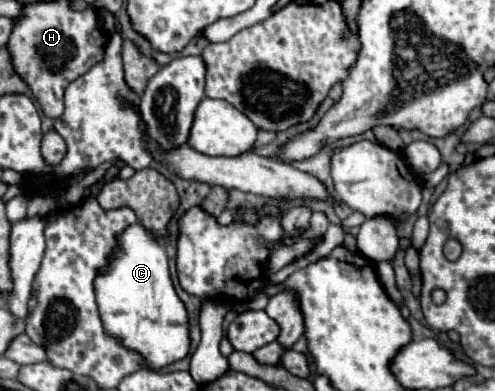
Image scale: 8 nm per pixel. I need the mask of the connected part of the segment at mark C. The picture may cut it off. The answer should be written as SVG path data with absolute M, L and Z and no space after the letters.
M141 223L129 225L117 235L117 247L109 255L109 265L105 267L105 271L97 273L97 277L95 277L95 297L97 297L97 307L99 307L99 315L101 315L105 333L109 337L117 339L129 351L139 353L145 359L147 369L159 371L165 365L171 365L171 363L187 357L189 345L191 345L187 309L173 289L167 253L163 249L163 245Z

